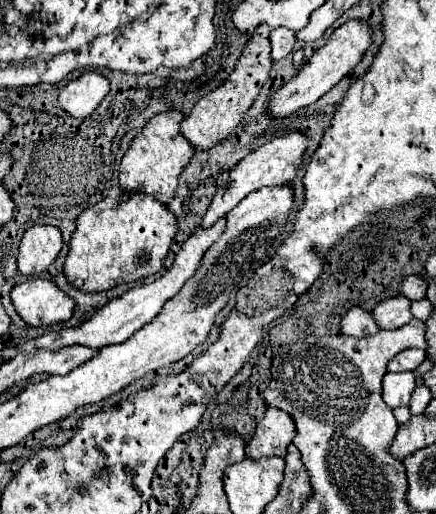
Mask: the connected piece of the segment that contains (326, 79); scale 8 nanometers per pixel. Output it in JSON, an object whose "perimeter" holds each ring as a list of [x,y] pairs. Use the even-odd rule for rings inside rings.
{"perimeter":[[[350,20],[350,22],[342,24],[340,28],[336,28],[332,32],[330,40],[314,52],[314,56],[308,60],[306,66],[302,66],[302,70],[296,74],[296,78],[292,78],[276,94],[272,94],[270,108],[268,108],[270,114],[272,116],[290,116],[298,108],[304,108],[304,106],[320,100],[328,90],[332,90],[332,86],[336,86],[336,82],[340,82],[340,78],[348,76],[356,68],[356,64],[362,60],[362,56],[370,44],[372,44],[372,26],[366,20]]]}

